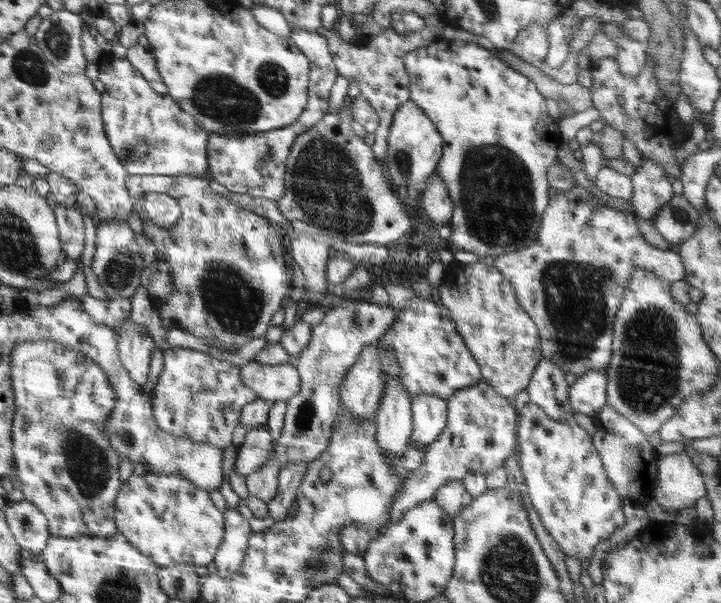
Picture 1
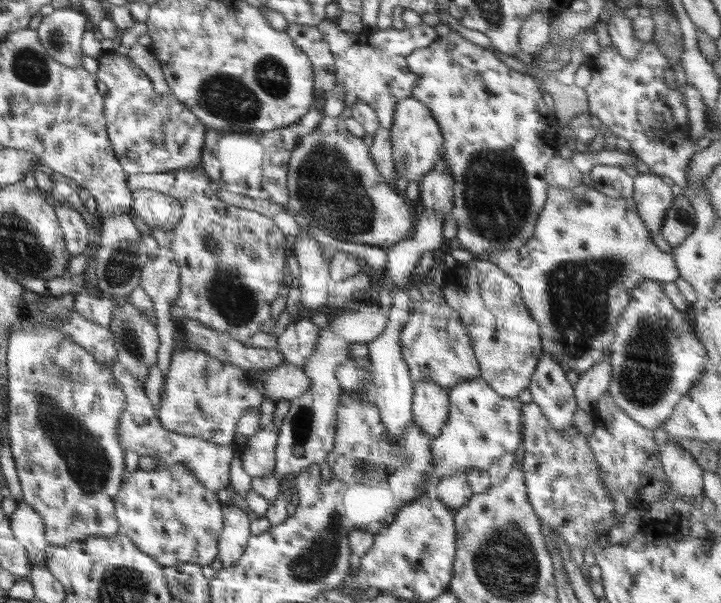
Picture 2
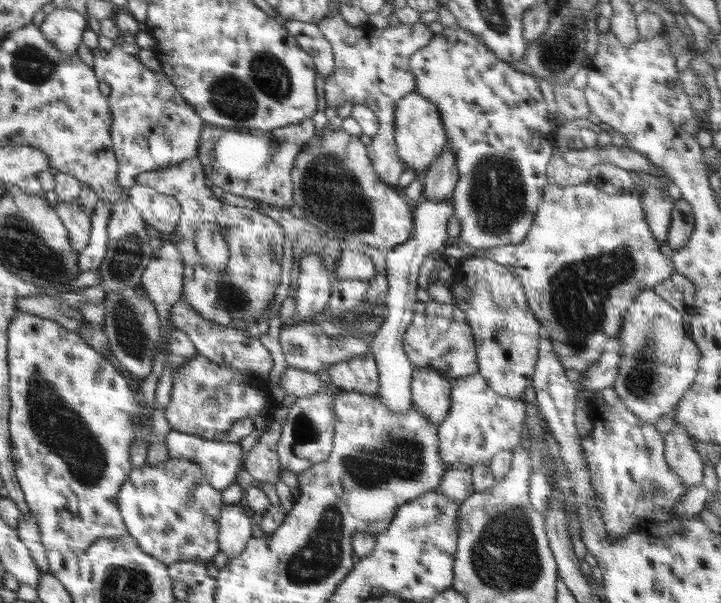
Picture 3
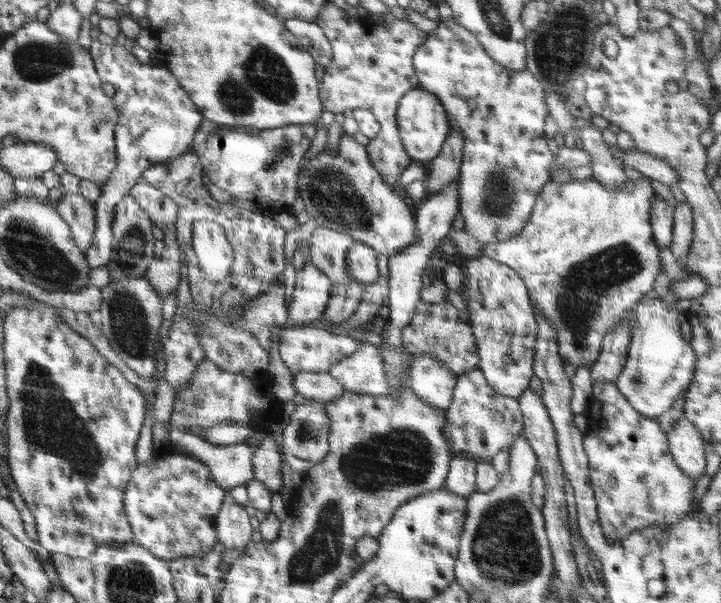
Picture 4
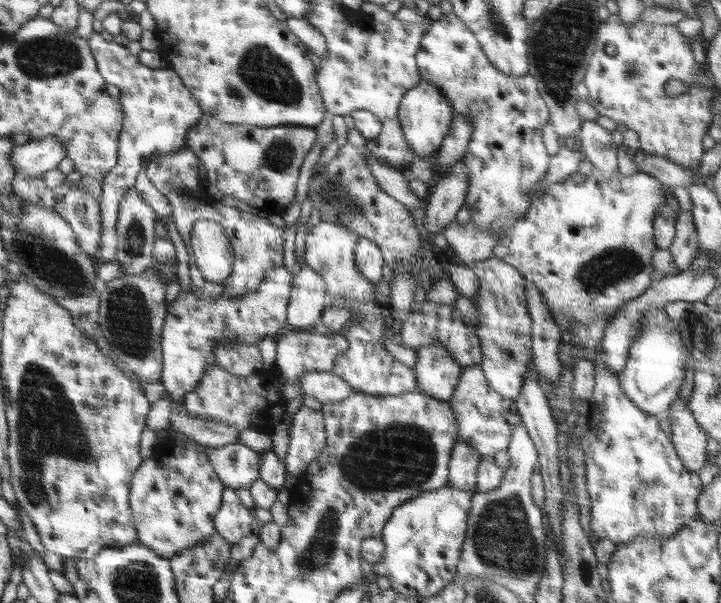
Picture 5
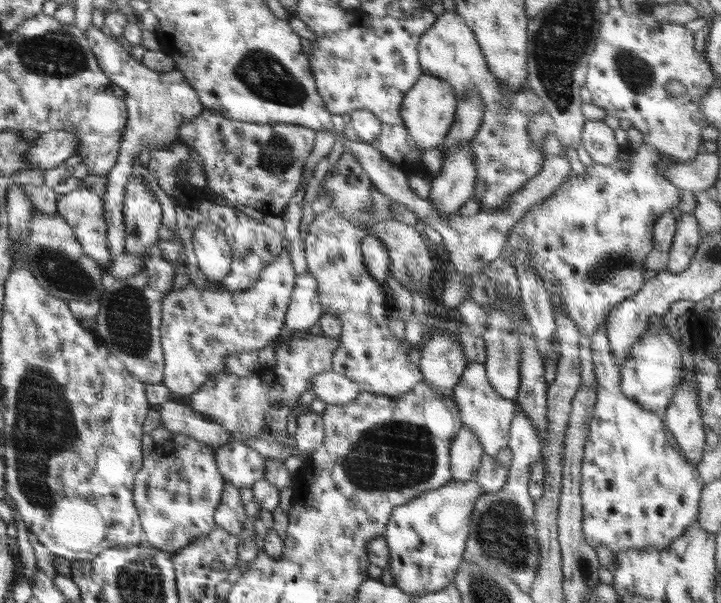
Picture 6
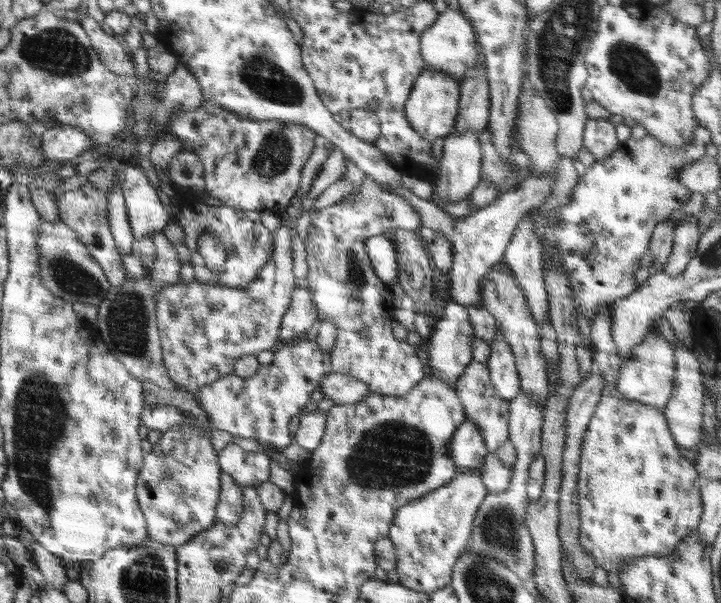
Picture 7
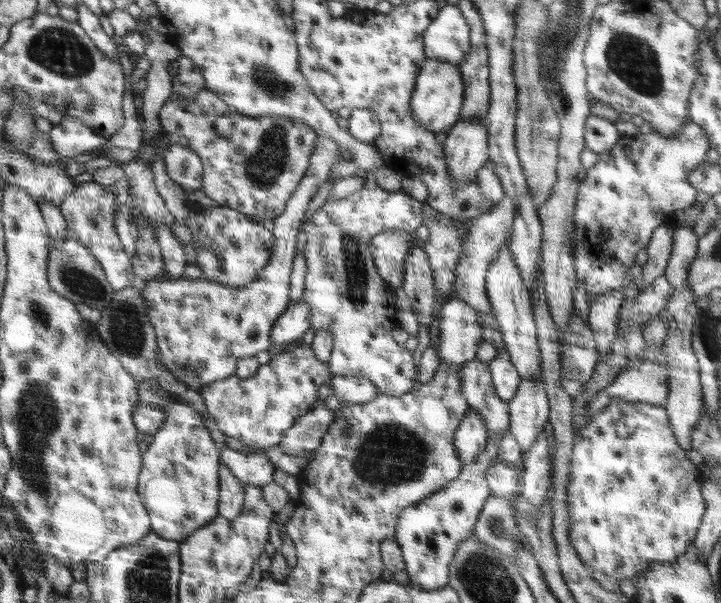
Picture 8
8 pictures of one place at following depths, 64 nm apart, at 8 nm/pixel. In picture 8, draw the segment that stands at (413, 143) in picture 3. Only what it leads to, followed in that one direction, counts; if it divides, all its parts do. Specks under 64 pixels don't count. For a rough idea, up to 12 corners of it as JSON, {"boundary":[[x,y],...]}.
{"boundary":[[427,58],[410,100],[414,119],[436,134],[462,114],[460,67]]}

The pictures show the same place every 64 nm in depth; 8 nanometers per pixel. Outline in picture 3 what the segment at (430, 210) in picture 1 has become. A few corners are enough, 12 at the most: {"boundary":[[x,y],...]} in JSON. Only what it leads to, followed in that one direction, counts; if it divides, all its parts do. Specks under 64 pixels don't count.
{"boundary":[[444,151],[421,175],[426,200],[453,196],[459,174]]}

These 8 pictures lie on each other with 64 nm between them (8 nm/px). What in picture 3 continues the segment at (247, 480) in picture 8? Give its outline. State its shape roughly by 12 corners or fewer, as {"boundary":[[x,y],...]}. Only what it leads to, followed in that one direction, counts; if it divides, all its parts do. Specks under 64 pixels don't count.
{"boundary":[[171,430],[169,458],[196,463],[216,490],[245,467],[240,443]]}

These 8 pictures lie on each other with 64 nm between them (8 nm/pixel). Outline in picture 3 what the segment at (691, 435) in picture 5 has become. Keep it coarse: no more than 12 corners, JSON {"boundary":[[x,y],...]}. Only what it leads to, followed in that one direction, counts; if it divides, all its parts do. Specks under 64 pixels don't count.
{"boundary":[[674,426],[664,436],[665,463],[688,490],[703,481],[694,441]]}

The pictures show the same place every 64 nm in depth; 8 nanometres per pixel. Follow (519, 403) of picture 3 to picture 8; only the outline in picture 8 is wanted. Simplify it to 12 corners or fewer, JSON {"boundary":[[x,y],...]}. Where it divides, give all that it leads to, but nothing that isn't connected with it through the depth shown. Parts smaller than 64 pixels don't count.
{"boundary":[[488,361],[460,368],[461,393],[487,428],[509,428],[508,403],[494,390]]}

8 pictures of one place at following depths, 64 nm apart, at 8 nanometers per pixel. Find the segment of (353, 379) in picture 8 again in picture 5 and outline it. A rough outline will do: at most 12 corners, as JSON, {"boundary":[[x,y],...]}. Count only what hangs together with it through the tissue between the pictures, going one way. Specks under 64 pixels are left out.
{"boundary":[[332,371],[306,373],[302,394],[335,403],[354,392]]}

